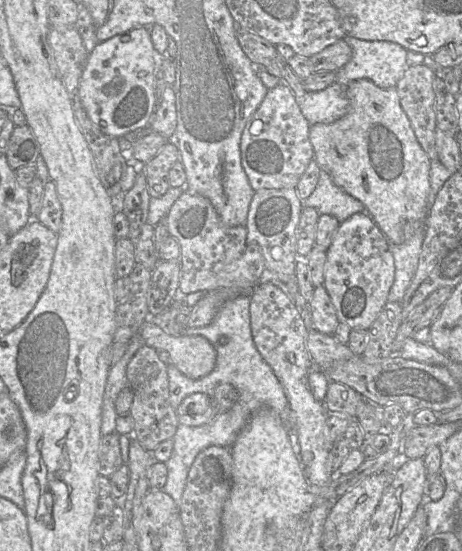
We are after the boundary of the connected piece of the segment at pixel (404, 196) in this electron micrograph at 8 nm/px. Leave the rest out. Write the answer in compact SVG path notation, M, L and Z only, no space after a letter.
M359 79L349 83L346 97L349 110L343 117L330 124L310 126L314 160L336 186L365 206L390 244L401 244L405 240L405 226L410 222L425 223L428 215L431 160L417 141L410 120L401 107L396 87L383 89L368 79Z

